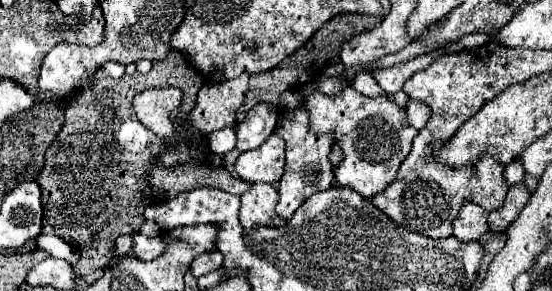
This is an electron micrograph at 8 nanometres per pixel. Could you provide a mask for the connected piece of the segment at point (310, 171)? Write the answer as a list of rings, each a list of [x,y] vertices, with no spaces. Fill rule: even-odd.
[[[298,106],[292,116],[288,116],[280,110],[276,134],[280,134],[280,138],[286,144],[284,146],[286,166],[284,166],[284,176],[280,180],[280,186],[278,186],[280,202],[276,206],[276,212],[284,220],[290,220],[292,214],[296,212],[296,208],[302,206],[314,192],[328,190],[328,186],[332,186],[334,172],[332,172],[332,164],[328,160],[328,154],[332,150],[332,136],[330,134],[312,134],[308,130],[308,112],[302,106]]]

